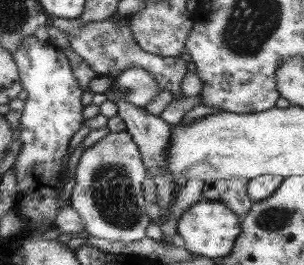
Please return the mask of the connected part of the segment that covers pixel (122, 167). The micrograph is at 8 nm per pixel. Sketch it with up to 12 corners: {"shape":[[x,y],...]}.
{"shape":[[126,131],[84,149],[68,205],[89,237],[129,243],[151,220]]}

